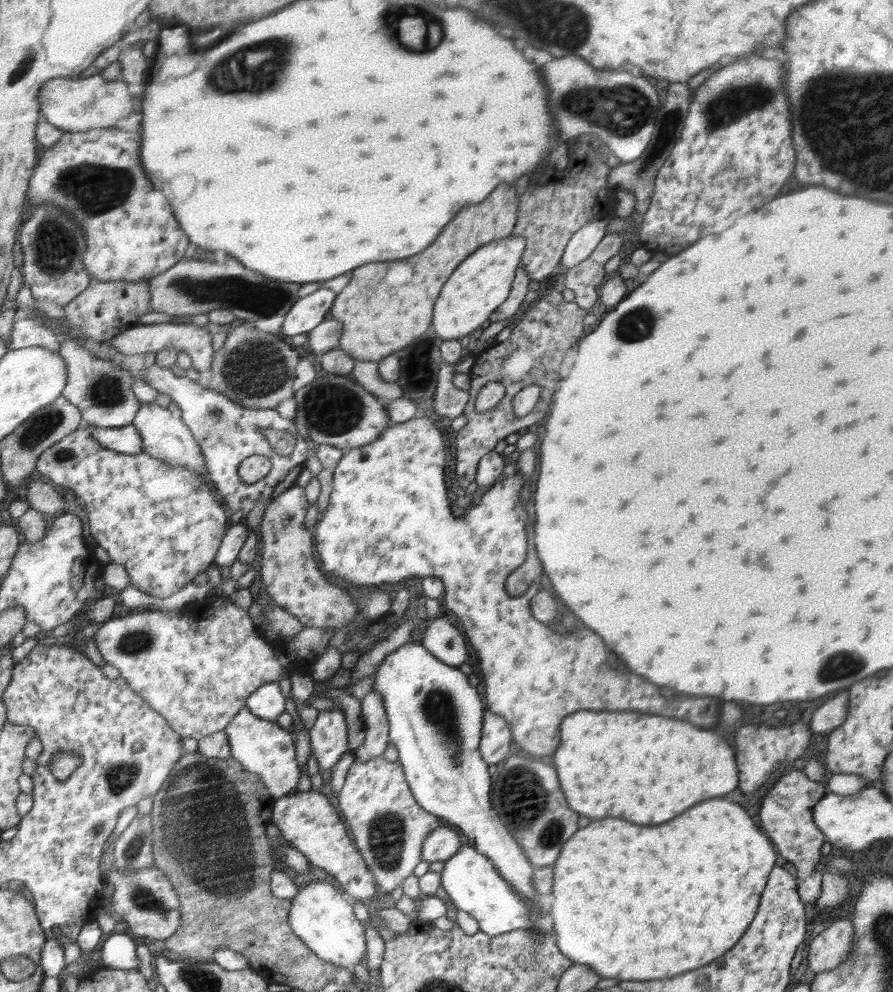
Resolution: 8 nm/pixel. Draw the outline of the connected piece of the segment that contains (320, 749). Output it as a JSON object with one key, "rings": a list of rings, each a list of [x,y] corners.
{"rings":[[[320,710],[310,732],[311,754],[320,771],[334,768],[348,750],[347,724],[342,711]]]}

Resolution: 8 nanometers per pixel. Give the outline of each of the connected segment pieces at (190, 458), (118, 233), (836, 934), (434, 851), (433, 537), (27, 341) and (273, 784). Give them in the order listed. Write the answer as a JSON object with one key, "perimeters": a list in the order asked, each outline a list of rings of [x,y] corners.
{"perimeters":[[[[156,402],[144,403],[136,414],[135,421],[131,422],[131,424],[136,427],[142,437],[142,453],[146,453],[146,455],[154,459],[162,459],[172,468],[185,466],[191,472],[205,478],[207,462],[204,460],[201,446],[178,414],[171,413],[167,407],[162,407]]],[[[122,119],[110,129],[87,131],[64,131],[60,140],[50,148],[44,148],[39,164],[31,179],[28,203],[33,209],[40,205],[52,205],[72,215],[88,239],[88,250],[83,254],[83,266],[92,279],[125,280],[136,282],[141,278],[152,278],[176,265],[188,246],[188,235],[178,226],[175,212],[164,203],[164,196],[152,188],[151,180],[142,165],[141,122],[136,126],[124,126]]],[[[846,917],[833,918],[808,944],[808,967],[812,972],[826,972],[840,966],[853,950],[852,921]]],[[[440,826],[439,829],[434,829],[423,842],[422,860],[430,863],[447,861],[458,852],[458,849],[461,849],[461,846],[458,832]]],[[[419,414],[411,418],[409,421],[388,427],[380,433],[380,436],[372,441],[371,444],[360,446],[356,449],[345,452],[342,459],[331,471],[333,490],[330,495],[330,504],[318,518],[317,524],[314,526],[316,533],[316,550],[320,554],[320,558],[324,564],[324,570],[330,572],[337,578],[342,578],[350,584],[356,586],[373,586],[382,584],[383,582],[394,583],[402,582],[406,578],[418,576],[437,576],[444,585],[444,598],[441,600],[442,606],[446,612],[454,614],[456,620],[460,622],[461,629],[467,635],[469,644],[478,654],[480,664],[482,664],[482,674],[484,674],[484,698],[487,698],[488,710],[490,713],[500,715],[508,723],[511,736],[514,742],[520,746],[522,752],[526,752],[529,756],[550,756],[554,754],[554,750],[560,746],[560,722],[576,713],[578,710],[642,710],[642,714],[660,714],[664,718],[676,718],[676,698],[660,698],[660,690],[656,690],[656,686],[652,686],[652,682],[644,682],[644,678],[640,678],[640,674],[632,674],[630,670],[626,670],[626,666],[622,662],[618,662],[616,654],[612,654],[602,638],[598,634],[594,634],[592,630],[584,628],[578,630],[574,634],[568,636],[560,636],[556,632],[550,630],[550,625],[544,626],[540,624],[532,614],[530,614],[530,602],[536,592],[538,586],[533,584],[528,588],[528,592],[514,598],[504,590],[504,582],[507,581],[508,575],[512,574],[516,568],[524,564],[526,554],[528,554],[528,543],[526,540],[526,521],[528,514],[522,508],[518,494],[522,488],[522,481],[526,478],[520,477],[518,474],[513,475],[511,478],[498,480],[492,484],[490,490],[485,492],[482,496],[480,503],[471,508],[465,515],[460,515],[454,518],[450,514],[450,506],[446,500],[446,490],[444,490],[444,446],[442,446],[442,436],[438,432],[438,428],[434,426],[434,419],[428,418],[428,415]]],[[[28,316],[12,323],[8,347],[18,350],[39,346],[58,353],[60,343],[61,338],[58,334],[52,329],[47,329],[42,322]]],[[[248,707],[240,710],[239,715],[224,730],[230,745],[231,756],[248,772],[258,775],[272,798],[287,797],[298,786],[300,770],[294,756],[294,740],[288,730],[282,730],[276,721],[266,721],[251,714]]]]}

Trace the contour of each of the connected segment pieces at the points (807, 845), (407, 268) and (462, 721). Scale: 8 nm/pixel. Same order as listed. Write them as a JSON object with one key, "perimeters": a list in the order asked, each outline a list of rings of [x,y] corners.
{"perimeters":[[[[796,767],[781,770],[776,784],[768,790],[760,806],[760,822],[780,857],[794,864],[799,880],[808,878],[818,863],[822,861],[822,844],[825,842],[821,830],[816,828],[812,820],[812,807],[826,794],[826,787],[818,781],[808,778]]],[[[500,184],[486,201],[465,206],[458,212],[424,254],[398,262],[372,262],[372,266],[354,270],[348,286],[336,296],[330,314],[344,322],[344,342],[339,341],[340,348],[355,360],[382,360],[424,334],[432,322],[432,308],[442,284],[477,248],[510,237],[519,209],[515,184]]],[[[407,642],[392,654],[388,654],[380,662],[372,678],[374,678],[372,691],[380,693],[379,695],[383,698],[384,710],[387,711],[390,724],[390,741],[398,751],[398,761],[406,772],[407,784],[416,802],[430,814],[435,814],[450,824],[456,825],[470,846],[480,854],[486,854],[491,862],[494,862],[495,869],[511,883],[513,890],[519,892],[519,895],[531,904],[529,916],[533,923],[528,930],[541,930],[538,928],[540,920],[548,913],[538,903],[538,894],[533,885],[534,866],[492,806],[490,793],[492,784],[490,784],[488,764],[482,760],[479,751],[478,738],[482,734],[480,730],[482,730],[482,718],[484,718],[484,702],[478,690],[468,684],[466,676],[460,670],[435,658],[435,655],[432,655],[421,643]]]]}

